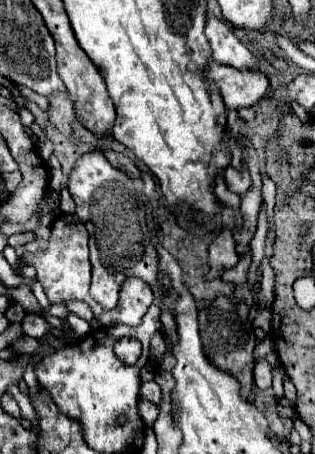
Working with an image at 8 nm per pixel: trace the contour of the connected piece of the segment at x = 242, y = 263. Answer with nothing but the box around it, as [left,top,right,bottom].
[222,255,252,285]

